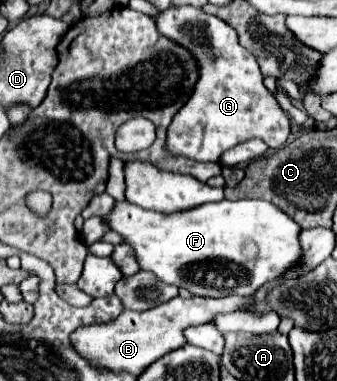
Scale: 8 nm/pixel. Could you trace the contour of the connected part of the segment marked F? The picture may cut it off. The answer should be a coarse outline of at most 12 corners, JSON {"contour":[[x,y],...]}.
{"contour":[[262,199],[102,221],[144,271],[198,297],[252,295],[300,261]]}

